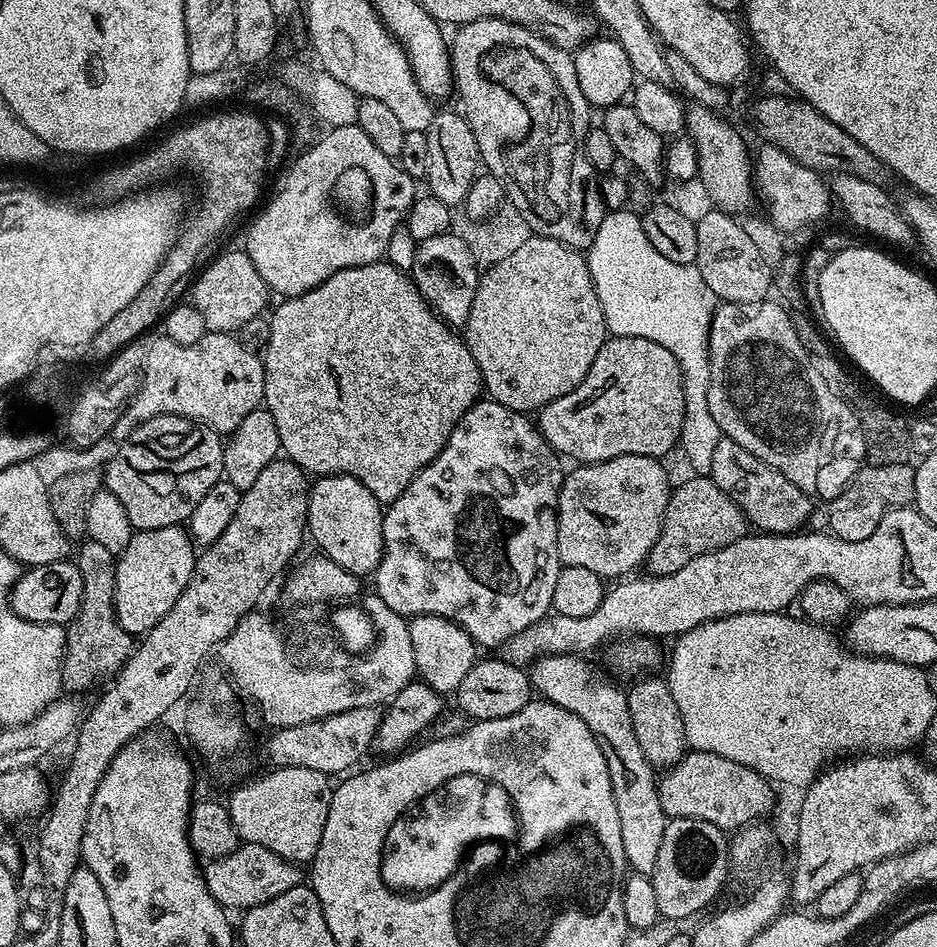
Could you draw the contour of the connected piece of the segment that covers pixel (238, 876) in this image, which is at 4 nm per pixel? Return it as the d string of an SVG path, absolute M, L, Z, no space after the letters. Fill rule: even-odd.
M244 842L230 854L207 861L202 875L210 894L221 908L247 910L262 902L270 902L270 898L278 898L278 894L286 894L286 890L301 887L300 868L299 863L274 854L274 850L266 850L266 846Z

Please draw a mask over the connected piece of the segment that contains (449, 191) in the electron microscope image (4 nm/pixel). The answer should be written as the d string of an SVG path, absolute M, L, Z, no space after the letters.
M438 111L427 121L426 133L429 140L427 147L426 170L423 175L428 179L427 191L438 202L449 206L463 205L471 184L475 182L482 168L478 142L470 130L468 121L459 111Z

